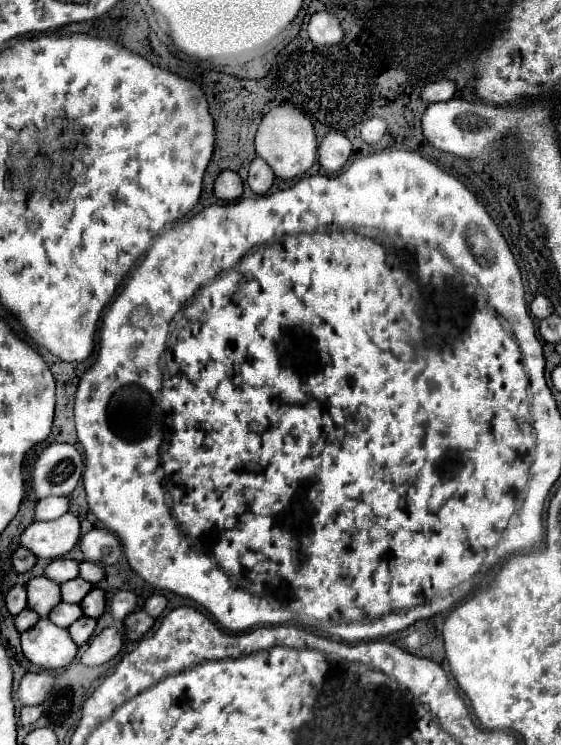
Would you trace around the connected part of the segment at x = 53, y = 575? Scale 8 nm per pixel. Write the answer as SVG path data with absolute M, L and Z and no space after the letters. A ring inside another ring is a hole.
M55 559L45 567L43 575L61 585L61 583L71 581L79 575L79 563L71 561L71 559Z

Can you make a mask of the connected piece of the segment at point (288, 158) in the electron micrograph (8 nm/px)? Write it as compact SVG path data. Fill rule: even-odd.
M279 105L263 117L255 137L255 149L257 149L257 155L267 161L267 165L273 169L273 173L279 179L301 177L311 169L311 165L317 159L315 129L311 121L293 105Z

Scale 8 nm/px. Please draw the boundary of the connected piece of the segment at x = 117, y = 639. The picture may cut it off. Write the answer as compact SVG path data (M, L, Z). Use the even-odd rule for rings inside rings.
M115 627L103 629L99 635L95 635L89 641L87 651L81 655L81 663L83 665L103 665L119 653L121 645L123 645L123 637Z

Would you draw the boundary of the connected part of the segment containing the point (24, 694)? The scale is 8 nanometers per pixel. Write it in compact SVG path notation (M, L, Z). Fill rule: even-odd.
M25 673L19 681L17 699L21 705L41 705L51 689L53 689L55 677L51 673Z

